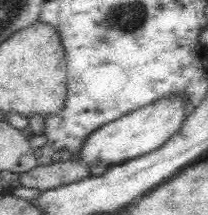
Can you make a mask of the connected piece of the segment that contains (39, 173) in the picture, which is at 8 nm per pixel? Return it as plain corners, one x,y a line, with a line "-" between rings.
73,156
68,161
60,161
52,165
37,165
34,169
20,174
19,185
34,187
42,192
85,178
92,165
82,164
80,157

